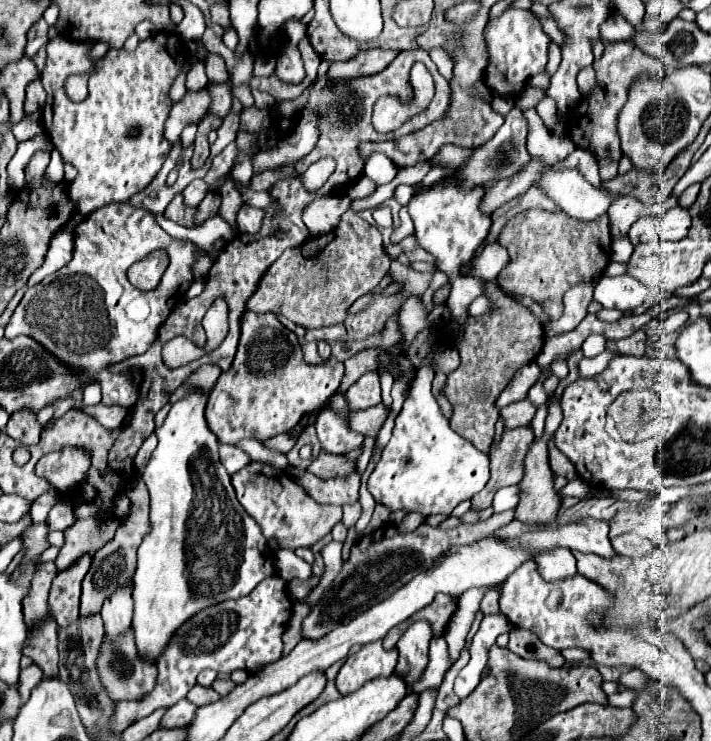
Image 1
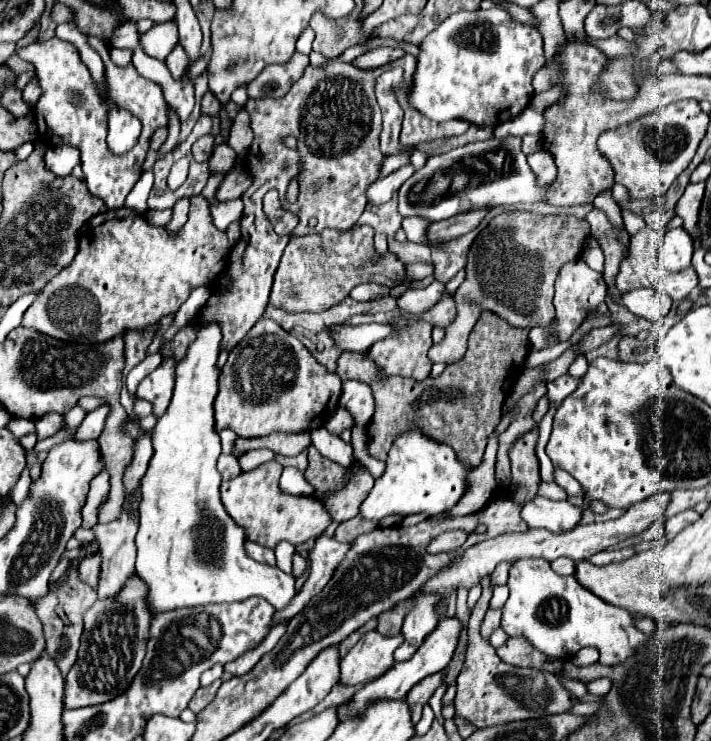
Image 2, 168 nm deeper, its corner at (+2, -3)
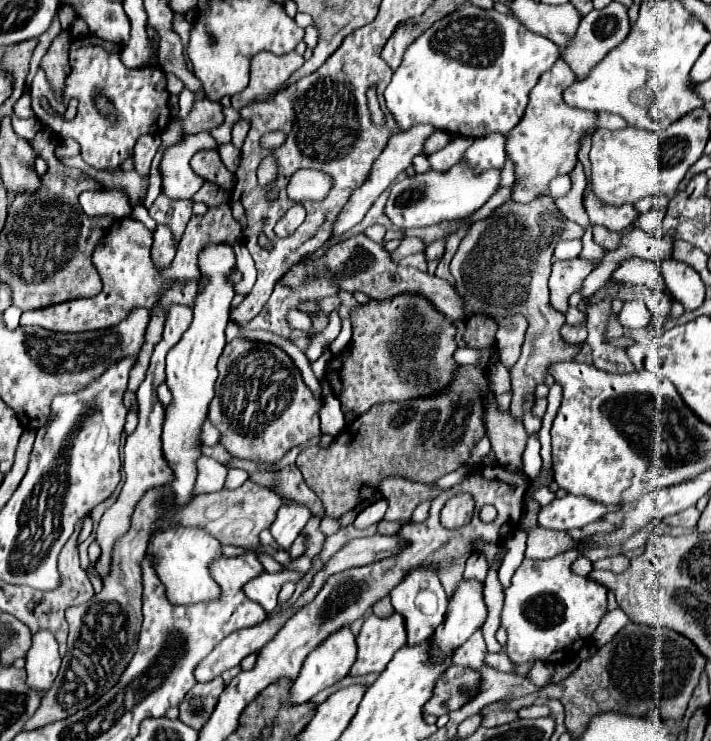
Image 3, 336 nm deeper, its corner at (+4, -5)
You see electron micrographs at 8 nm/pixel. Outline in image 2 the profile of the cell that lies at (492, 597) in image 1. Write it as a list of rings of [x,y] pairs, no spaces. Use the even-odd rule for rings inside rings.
[[[509,562],[499,564],[499,566],[493,570],[493,574],[491,574],[491,584],[493,584],[493,586],[497,586],[497,584],[507,584],[509,568],[511,568],[511,564],[509,564]]]

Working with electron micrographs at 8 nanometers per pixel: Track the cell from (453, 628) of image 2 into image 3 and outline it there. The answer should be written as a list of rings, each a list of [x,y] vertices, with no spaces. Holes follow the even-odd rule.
[[[461,580],[461,584],[457,586],[453,598],[449,600],[449,608],[447,608],[447,616],[443,620],[443,624],[439,624],[439,628],[435,630],[435,634],[429,640],[429,658],[431,662],[439,662],[439,660],[447,660],[455,654],[455,650],[475,632],[483,626],[483,622],[487,620],[487,610],[485,610],[485,602],[483,602],[483,584],[475,582],[475,580]]]

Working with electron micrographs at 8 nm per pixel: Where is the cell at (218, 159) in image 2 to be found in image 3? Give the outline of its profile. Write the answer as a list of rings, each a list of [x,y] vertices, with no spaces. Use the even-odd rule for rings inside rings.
[[[209,131],[184,136],[183,140],[169,148],[161,160],[161,172],[163,172],[163,186],[171,200],[177,198],[191,198],[207,180],[197,176],[189,162],[192,156],[204,148],[216,149],[216,142]]]

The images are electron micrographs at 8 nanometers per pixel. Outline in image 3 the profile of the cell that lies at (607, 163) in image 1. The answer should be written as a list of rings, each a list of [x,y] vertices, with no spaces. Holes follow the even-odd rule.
[[[631,256],[619,262],[619,268],[613,272],[613,280],[629,284],[651,284],[657,280],[657,268],[649,260]]]

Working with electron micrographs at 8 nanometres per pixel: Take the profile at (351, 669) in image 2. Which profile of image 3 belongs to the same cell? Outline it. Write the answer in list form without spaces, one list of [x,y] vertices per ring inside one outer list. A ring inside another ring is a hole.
[[[395,612],[389,618],[375,618],[373,614],[363,622],[357,636],[357,660],[351,666],[349,676],[365,676],[371,672],[383,672],[393,654],[407,644],[403,618]]]

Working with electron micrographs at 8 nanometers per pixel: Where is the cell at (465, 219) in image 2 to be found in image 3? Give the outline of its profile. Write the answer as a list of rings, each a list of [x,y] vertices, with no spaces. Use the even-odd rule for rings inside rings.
[[[405,236],[401,240],[401,244],[399,244],[399,248],[395,252],[391,252],[391,258],[395,262],[399,262],[401,258],[417,254],[417,252],[423,252],[423,250],[425,250],[425,242],[421,238],[417,238],[417,236]]]

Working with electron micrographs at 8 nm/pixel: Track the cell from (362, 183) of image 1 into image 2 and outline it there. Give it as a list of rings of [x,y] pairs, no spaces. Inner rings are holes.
[[[409,164],[409,166],[403,166],[399,168],[397,172],[389,174],[389,176],[383,176],[379,178],[373,186],[369,186],[367,190],[367,198],[371,204],[383,204],[383,202],[389,202],[391,196],[401,188],[401,184],[415,172],[415,168]]]

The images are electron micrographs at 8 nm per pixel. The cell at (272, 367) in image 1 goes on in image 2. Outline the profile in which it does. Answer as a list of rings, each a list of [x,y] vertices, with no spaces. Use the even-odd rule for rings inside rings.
[[[261,318],[229,352],[229,358],[221,368],[219,384],[221,392],[215,398],[215,428],[217,432],[223,428],[231,428],[239,438],[261,438],[273,432],[313,432],[325,426],[325,422],[333,416],[333,412],[339,408],[341,396],[341,380],[337,378],[337,374],[327,372],[297,338],[293,338],[279,324],[267,318]]]

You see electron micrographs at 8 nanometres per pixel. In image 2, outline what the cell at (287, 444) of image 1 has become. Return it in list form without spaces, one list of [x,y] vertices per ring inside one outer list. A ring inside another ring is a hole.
[[[251,450],[239,458],[239,466],[243,472],[251,472],[273,458],[275,458],[275,454],[271,450]]]

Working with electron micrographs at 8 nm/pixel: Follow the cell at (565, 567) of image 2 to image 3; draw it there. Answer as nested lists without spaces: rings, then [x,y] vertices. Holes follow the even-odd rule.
[[[579,556],[579,558],[571,564],[571,570],[573,570],[577,576],[587,576],[587,574],[593,570],[593,566],[591,566],[591,560],[589,560],[589,558]]]

